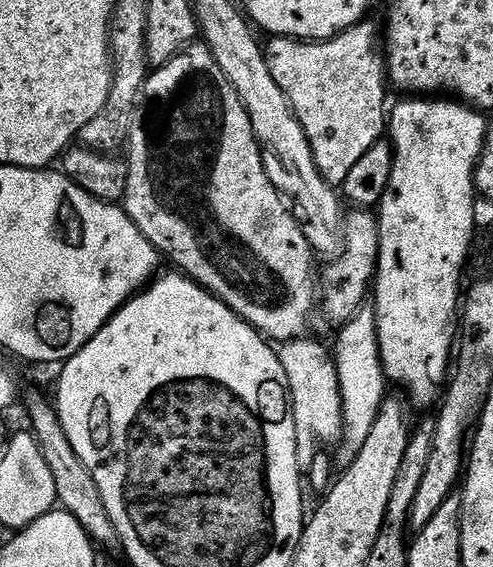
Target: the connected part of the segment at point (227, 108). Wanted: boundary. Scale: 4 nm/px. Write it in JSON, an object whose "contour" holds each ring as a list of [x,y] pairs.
{"contour":[[[201,41],[191,43],[190,46],[184,47],[182,50],[177,51],[177,53],[175,53],[167,63],[153,68],[153,70],[147,74],[144,85],[142,86],[141,96],[136,104],[134,122],[130,124],[128,142],[124,147],[124,158],[126,160],[126,188],[124,189],[124,197],[120,201],[120,206],[123,211],[128,213],[128,217],[136,225],[136,229],[140,229],[140,233],[144,233],[144,237],[148,237],[148,241],[152,241],[152,245],[156,248],[156,250],[158,250],[159,256],[166,258],[167,255],[167,257],[170,258],[176,266],[178,266],[175,268],[177,268],[181,274],[184,274],[194,280],[194,282],[201,285],[201,287],[205,287],[210,294],[217,295],[218,300],[220,300],[221,303],[228,304],[228,306],[230,306],[230,308],[233,309],[233,311],[235,311],[240,318],[245,319],[255,331],[261,333],[267,340],[285,341],[287,339],[297,339],[307,334],[306,326],[310,323],[310,310],[312,310],[313,307],[315,310],[316,307],[316,267],[314,271],[313,265],[310,264],[310,258],[312,258],[310,242],[306,240],[304,233],[300,229],[300,225],[297,221],[295,221],[291,208],[287,206],[284,202],[283,196],[272,185],[272,181],[268,177],[268,173],[264,173],[264,165],[262,164],[262,150],[258,148],[258,142],[252,133],[252,125],[248,121],[248,113],[244,109],[244,105],[240,101],[240,97],[236,93],[236,89],[232,89],[232,85],[228,81],[228,77],[224,77],[224,73],[220,73],[220,65],[216,65],[216,61],[212,57],[212,53],[206,47],[205,43]]]}

